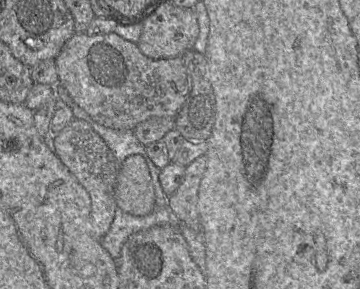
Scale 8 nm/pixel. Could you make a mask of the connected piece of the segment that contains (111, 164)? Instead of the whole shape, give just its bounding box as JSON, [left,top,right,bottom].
[47,118,120,239]

